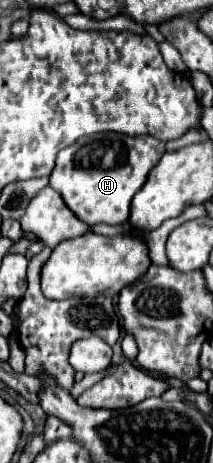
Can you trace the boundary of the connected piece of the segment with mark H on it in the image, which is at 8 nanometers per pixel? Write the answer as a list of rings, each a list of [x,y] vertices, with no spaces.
[[[97,133],[79,139],[71,147],[59,151],[57,165],[51,173],[51,187],[61,193],[67,207],[89,225],[109,223],[125,225],[133,195],[143,187],[149,171],[165,153],[165,143],[151,135],[119,135]]]

